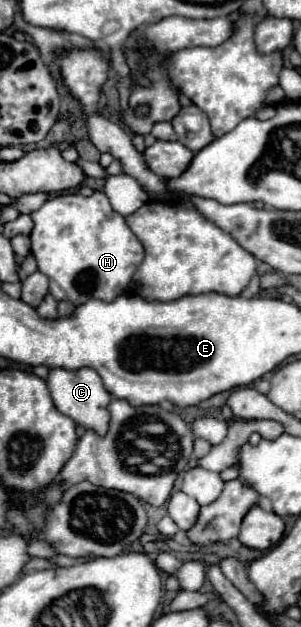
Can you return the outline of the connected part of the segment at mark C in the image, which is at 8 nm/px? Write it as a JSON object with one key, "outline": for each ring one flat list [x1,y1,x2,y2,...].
{"outline":[[50,370,48,372,48,388,54,400,54,406,70,416,74,422,78,422,78,426,86,428,86,430,96,430,98,434,106,434,108,430,108,404,110,404,110,394,106,392,106,388,102,386,102,380,98,378,96,370]]}

